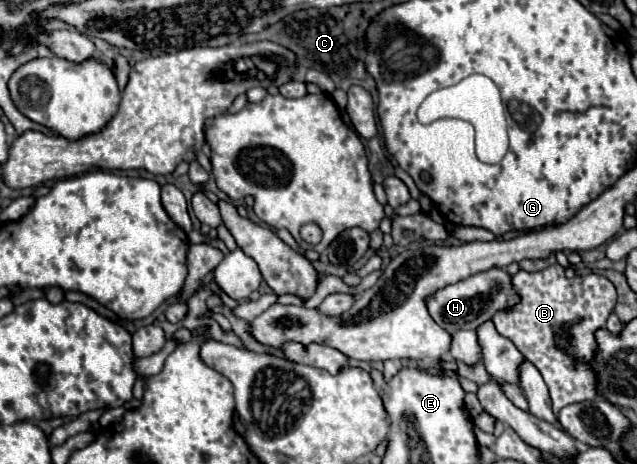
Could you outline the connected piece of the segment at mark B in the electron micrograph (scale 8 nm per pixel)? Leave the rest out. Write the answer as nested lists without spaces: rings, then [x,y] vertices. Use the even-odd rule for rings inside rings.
[[[553,263],[537,273],[519,271],[511,275],[511,285],[519,295],[519,303],[497,311],[493,323],[495,329],[511,339],[523,357],[541,371],[549,387],[553,413],[559,413],[565,405],[595,399],[597,379],[595,371],[589,367],[595,349],[593,333],[605,327],[607,315],[615,307],[617,291],[613,283],[593,273],[567,279],[565,269]]]

